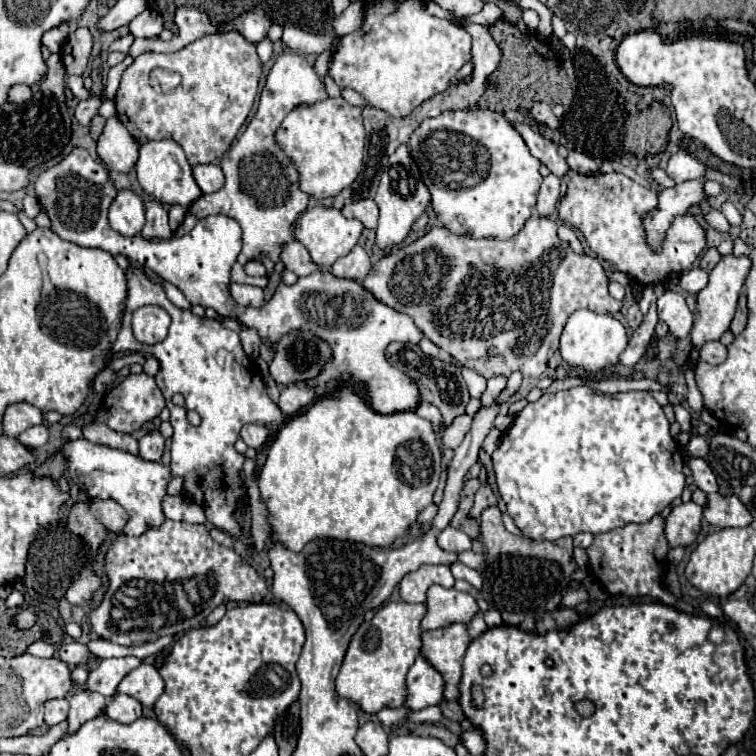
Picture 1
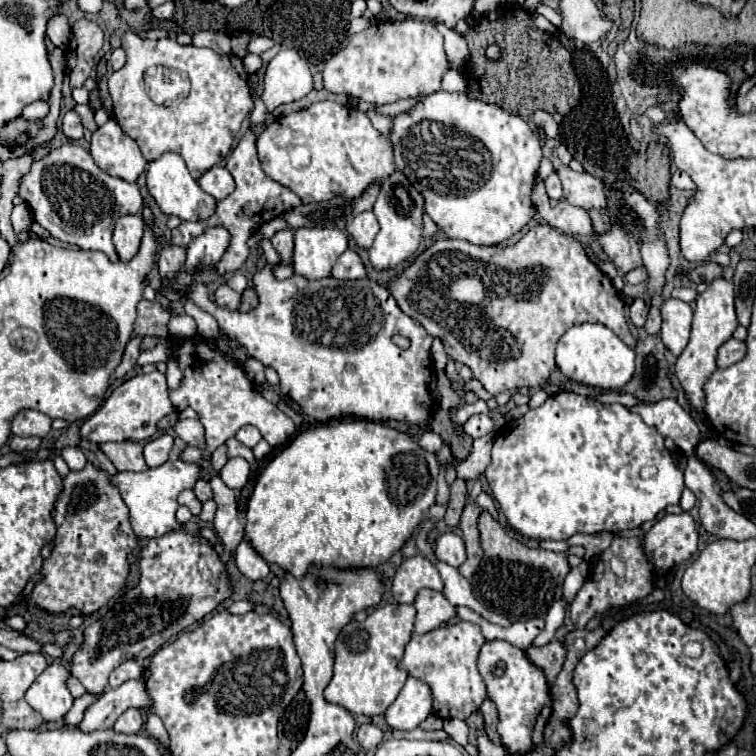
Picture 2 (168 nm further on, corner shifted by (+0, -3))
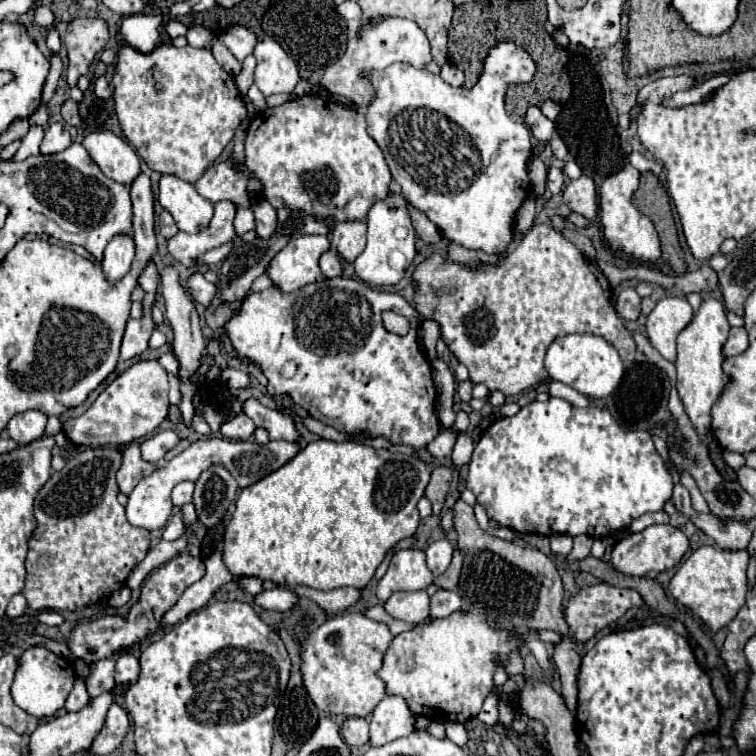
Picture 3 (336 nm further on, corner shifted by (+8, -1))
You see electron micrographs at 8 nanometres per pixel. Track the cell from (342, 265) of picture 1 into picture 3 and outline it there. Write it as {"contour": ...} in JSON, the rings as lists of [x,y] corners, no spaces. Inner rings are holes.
{"contour":[[[334,248],[326,250],[320,258],[320,270],[326,278],[336,278],[342,274],[342,264],[340,264],[340,258],[338,258],[338,252]]]}

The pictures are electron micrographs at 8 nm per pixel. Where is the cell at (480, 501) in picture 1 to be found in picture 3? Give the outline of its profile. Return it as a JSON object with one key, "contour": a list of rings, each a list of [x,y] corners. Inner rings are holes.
{"contour":[[[456,550],[456,552],[454,552],[454,558],[452,558],[452,562],[450,562],[450,566],[446,568],[444,574],[440,574],[440,576],[434,580],[434,584],[436,584],[438,588],[442,588],[442,590],[454,590],[456,584],[458,584],[460,568],[462,568],[462,554]]]}

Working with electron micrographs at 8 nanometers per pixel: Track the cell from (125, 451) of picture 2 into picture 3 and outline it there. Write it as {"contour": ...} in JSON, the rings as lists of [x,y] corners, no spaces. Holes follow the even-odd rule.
{"contour":[[[138,444],[126,446],[126,448],[124,448],[124,462],[122,462],[120,470],[118,470],[118,486],[120,486],[120,492],[128,496],[128,494],[134,490],[134,486],[136,486],[142,478],[150,476],[154,470],[156,470],[154,464],[142,460]]]}

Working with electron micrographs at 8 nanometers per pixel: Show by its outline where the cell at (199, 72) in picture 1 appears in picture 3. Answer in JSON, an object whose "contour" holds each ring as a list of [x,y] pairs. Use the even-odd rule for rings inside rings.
{"contour":[[[162,44],[150,54],[142,54],[132,46],[122,46],[112,84],[114,110],[128,142],[152,170],[160,174],[174,174],[190,184],[194,184],[208,170],[208,166],[218,160],[226,144],[232,140],[238,124],[246,118],[246,106],[234,84],[234,78],[220,68],[210,50]]]}

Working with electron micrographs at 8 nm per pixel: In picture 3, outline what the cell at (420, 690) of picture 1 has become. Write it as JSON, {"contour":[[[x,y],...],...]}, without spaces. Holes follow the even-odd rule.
{"contour":[[[386,696],[372,712],[370,720],[370,746],[382,746],[396,738],[408,736],[414,730],[416,716],[408,710],[402,698]]]}

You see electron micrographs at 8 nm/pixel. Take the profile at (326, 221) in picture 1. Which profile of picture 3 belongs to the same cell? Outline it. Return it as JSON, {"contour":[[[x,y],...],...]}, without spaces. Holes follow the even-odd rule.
{"contour":[[[326,236],[294,238],[272,258],[266,274],[272,284],[282,292],[296,292],[298,288],[312,284],[320,276],[318,260],[330,248]]]}

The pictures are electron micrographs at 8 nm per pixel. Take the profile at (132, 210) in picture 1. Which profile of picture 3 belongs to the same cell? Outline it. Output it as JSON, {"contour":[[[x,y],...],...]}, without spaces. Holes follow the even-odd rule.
{"contour":[[[116,236],[104,250],[102,270],[108,282],[122,280],[134,262],[134,240],[130,236]]]}

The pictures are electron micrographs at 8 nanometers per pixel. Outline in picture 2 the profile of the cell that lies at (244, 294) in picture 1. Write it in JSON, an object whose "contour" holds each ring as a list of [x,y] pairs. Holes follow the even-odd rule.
{"contour":[[[220,284],[218,290],[214,292],[214,300],[216,300],[216,304],[220,304],[228,310],[238,310],[242,304],[242,294],[234,292],[228,284]]]}

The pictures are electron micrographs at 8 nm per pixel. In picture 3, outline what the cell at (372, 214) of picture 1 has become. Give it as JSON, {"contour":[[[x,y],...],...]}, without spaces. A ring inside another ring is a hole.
{"contour":[[[340,222],[332,232],[332,246],[346,262],[354,262],[366,246],[366,222]]]}

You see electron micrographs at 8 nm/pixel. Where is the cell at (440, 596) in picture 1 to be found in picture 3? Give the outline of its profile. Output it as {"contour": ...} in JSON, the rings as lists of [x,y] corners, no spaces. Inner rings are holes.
{"contour":[[[426,590],[394,592],[386,600],[384,610],[396,620],[404,620],[408,624],[420,624],[430,616],[430,596],[426,594]]]}

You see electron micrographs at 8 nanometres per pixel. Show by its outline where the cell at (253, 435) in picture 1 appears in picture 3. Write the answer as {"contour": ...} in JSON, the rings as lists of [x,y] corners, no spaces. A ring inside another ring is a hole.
{"contour":[[[236,414],[232,420],[226,420],[220,428],[222,436],[230,440],[248,440],[254,434],[254,430],[256,426],[246,414]]]}

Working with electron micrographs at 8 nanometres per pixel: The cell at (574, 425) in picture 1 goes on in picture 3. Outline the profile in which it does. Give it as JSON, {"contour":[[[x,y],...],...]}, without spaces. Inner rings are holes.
{"contour":[[[548,398],[546,402],[530,402],[516,416],[498,418],[488,426],[472,452],[466,488],[474,492],[490,520],[520,534],[588,534],[602,538],[610,530],[628,528],[648,512],[662,510],[672,498],[672,476],[648,432],[624,430],[608,410],[576,408],[562,398]]]}

